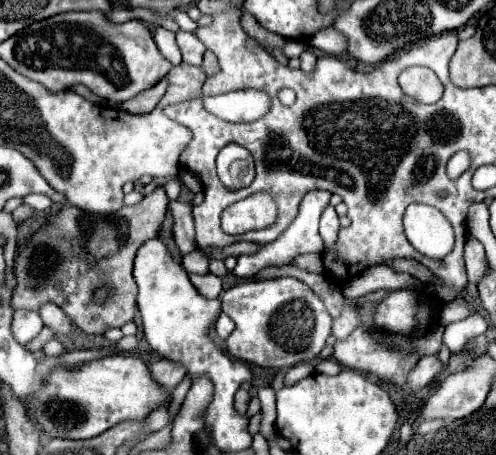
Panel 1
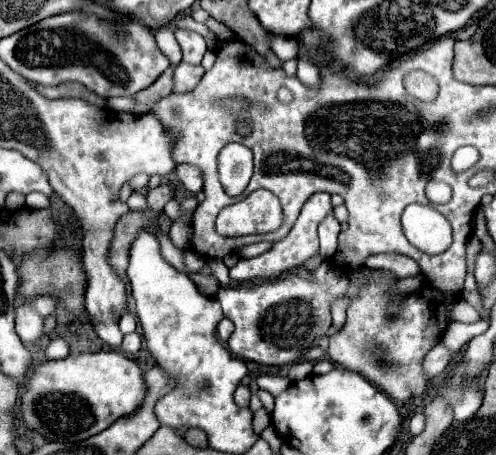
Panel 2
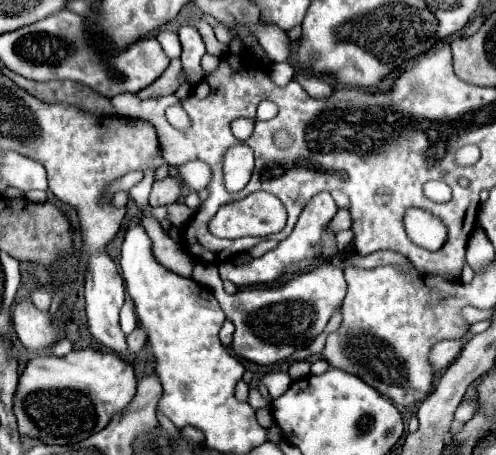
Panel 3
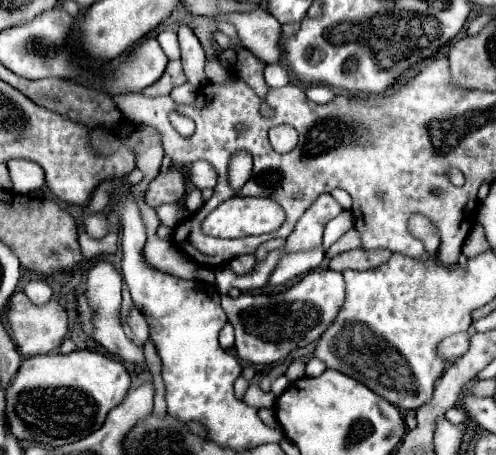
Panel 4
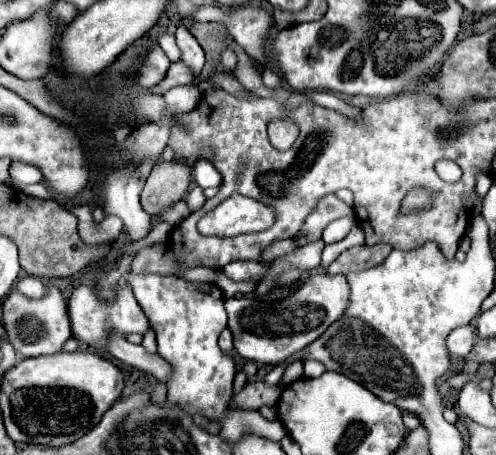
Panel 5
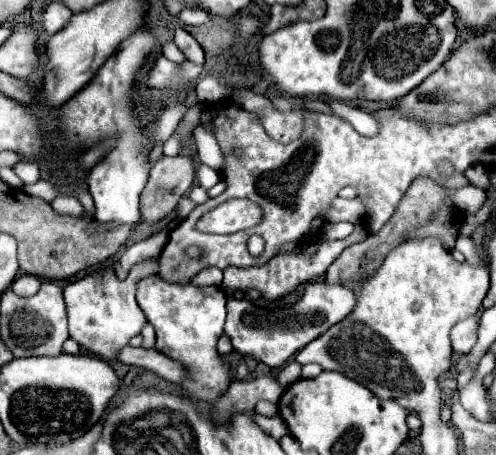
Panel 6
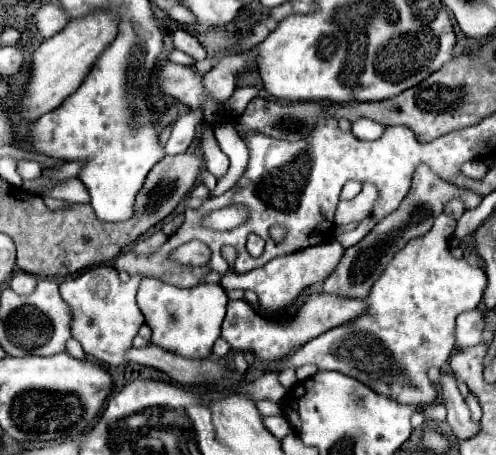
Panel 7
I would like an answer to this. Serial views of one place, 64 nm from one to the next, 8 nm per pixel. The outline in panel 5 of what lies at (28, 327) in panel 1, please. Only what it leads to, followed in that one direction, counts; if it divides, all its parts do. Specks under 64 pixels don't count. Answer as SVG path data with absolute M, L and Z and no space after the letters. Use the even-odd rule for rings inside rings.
M50 286L46 296L40 300L30 300L24 294L20 294L18 290L12 290L2 304L2 324L8 332L8 340L12 342L14 350L22 358L56 354L62 350L64 342L72 336L66 302L60 294L60 290L54 286Z

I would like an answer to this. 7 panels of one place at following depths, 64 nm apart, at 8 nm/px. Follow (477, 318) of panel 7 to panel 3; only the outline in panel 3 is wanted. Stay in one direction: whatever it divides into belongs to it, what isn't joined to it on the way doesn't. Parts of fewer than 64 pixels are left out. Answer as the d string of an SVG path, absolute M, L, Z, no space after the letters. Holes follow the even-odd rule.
M442 340L440 344L434 344L434 348L430 352L432 368L436 368L436 372L448 368L456 360L456 356L460 354L462 346L464 346L462 340Z

